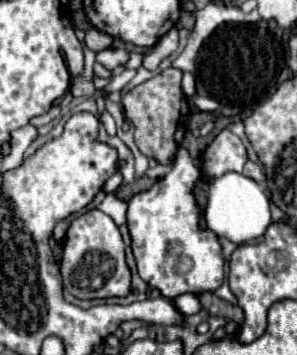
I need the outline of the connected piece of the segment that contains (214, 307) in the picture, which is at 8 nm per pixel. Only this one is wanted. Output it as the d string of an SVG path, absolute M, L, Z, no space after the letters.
M202 293L202 295L200 295L200 303L202 303L202 307L204 307L210 315L218 315L218 317L224 317L224 319L232 319L232 321L236 321L236 323L242 323L242 321L244 321L244 313L242 313L240 307L230 305L228 301L218 299L218 297L212 295L212 293Z

